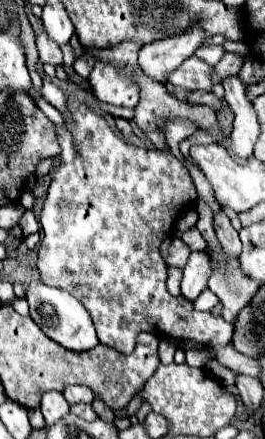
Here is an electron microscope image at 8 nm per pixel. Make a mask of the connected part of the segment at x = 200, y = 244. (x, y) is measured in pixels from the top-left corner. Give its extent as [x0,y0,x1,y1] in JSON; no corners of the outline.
[181,228,207,250]

